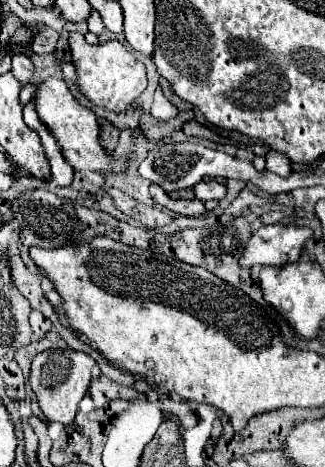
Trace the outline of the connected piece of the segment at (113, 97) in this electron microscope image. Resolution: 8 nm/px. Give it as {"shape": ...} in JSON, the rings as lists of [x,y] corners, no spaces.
{"shape":[[[70,33],[72,63],[78,73],[78,89],[98,107],[114,113],[124,113],[146,89],[146,67],[120,41],[112,39],[98,45],[88,45],[82,33]]]}

